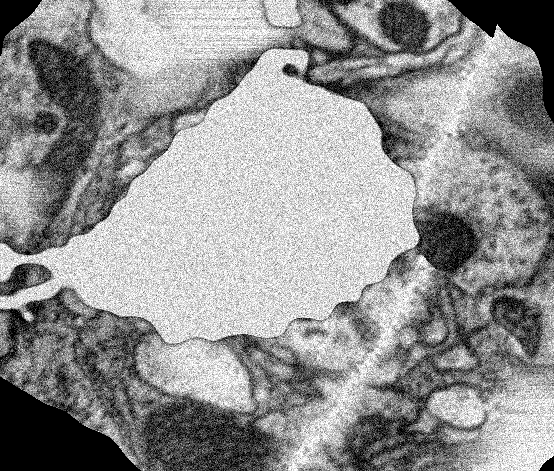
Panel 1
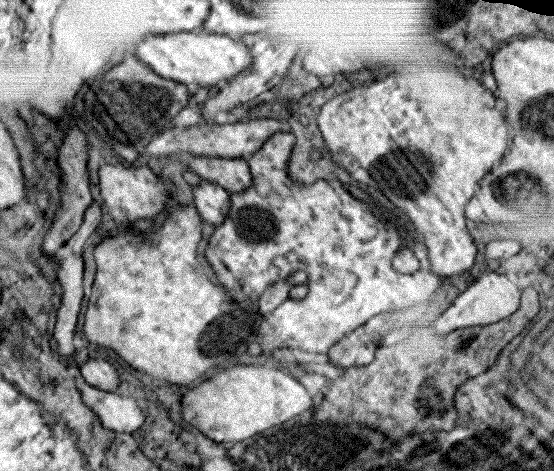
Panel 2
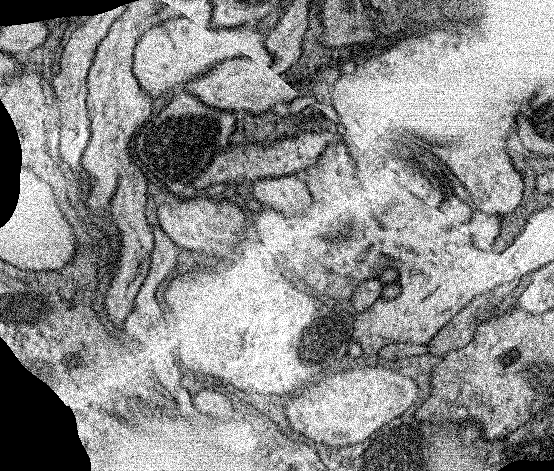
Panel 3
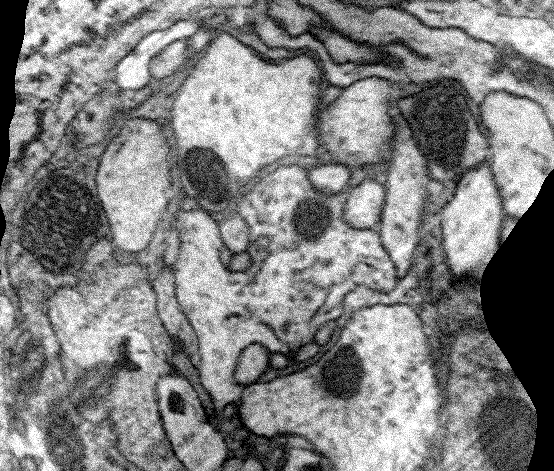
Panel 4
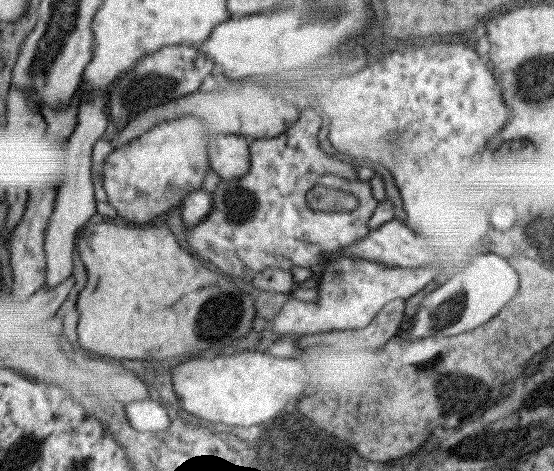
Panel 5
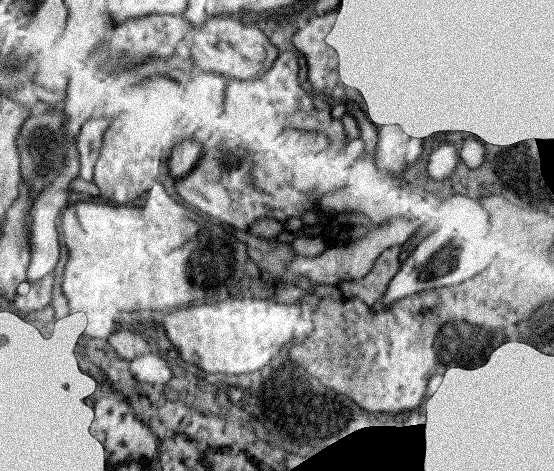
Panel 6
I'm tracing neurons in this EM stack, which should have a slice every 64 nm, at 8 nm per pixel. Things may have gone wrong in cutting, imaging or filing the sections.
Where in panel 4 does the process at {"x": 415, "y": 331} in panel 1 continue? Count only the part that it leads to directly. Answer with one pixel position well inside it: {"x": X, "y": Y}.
{"x": 254, "y": 360}

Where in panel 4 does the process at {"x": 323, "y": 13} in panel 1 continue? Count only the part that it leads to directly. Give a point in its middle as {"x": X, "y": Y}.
{"x": 472, "y": 223}

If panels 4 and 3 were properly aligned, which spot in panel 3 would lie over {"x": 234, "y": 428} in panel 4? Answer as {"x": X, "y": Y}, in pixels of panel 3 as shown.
{"x": 516, "y": 212}

